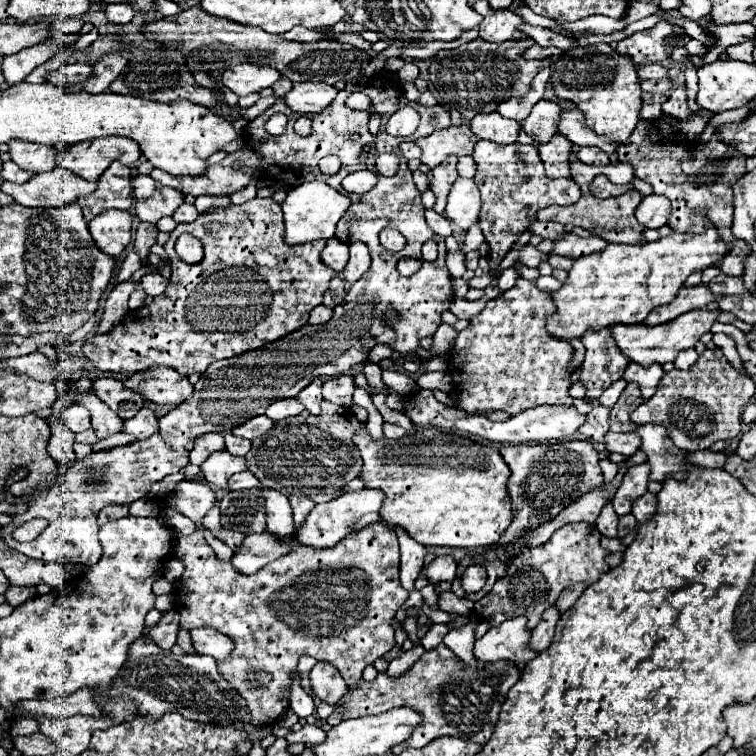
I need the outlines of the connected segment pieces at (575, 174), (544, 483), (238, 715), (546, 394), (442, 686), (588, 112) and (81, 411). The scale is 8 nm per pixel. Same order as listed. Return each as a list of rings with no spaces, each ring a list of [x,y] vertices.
[[[572,155],[572,163],[570,163],[570,171],[572,171],[572,179],[576,179],[576,183],[580,185],[582,189],[582,197],[578,203],[574,203],[572,207],[548,207],[548,209],[542,209],[538,211],[538,219],[540,221],[556,221],[556,223],[572,223],[572,225],[580,225],[584,229],[588,229],[592,235],[598,235],[610,243],[630,243],[630,245],[644,245],[646,239],[642,237],[642,231],[644,227],[636,221],[634,217],[634,211],[636,207],[640,205],[642,201],[642,193],[632,189],[632,191],[626,191],[624,195],[618,195],[618,197],[608,197],[608,199],[598,199],[590,193],[590,183],[596,175],[608,175],[610,181],[620,181],[620,183],[628,183],[634,175],[628,175],[628,169],[630,165],[626,163],[616,163],[616,165],[606,165],[606,167],[588,167],[584,163],[578,163],[576,157]]]
[[[564,441],[564,443],[554,443],[554,445],[506,445],[506,447],[500,447],[500,455],[502,459],[506,459],[506,465],[512,471],[508,477],[506,489],[510,495],[510,505],[512,505],[514,515],[512,515],[510,527],[504,531],[504,535],[498,539],[496,545],[488,547],[488,551],[484,551],[482,555],[466,555],[458,563],[460,571],[472,563],[482,565],[488,571],[486,585],[480,591],[470,593],[470,595],[466,595],[462,589],[462,583],[460,583],[462,575],[456,575],[456,579],[452,581],[452,591],[472,601],[478,601],[484,595],[488,595],[496,579],[502,579],[506,575],[510,561],[522,553],[522,549],[512,549],[506,545],[518,543],[518,539],[522,539],[530,527],[538,527],[554,519],[564,507],[580,499],[584,493],[592,491],[594,487],[600,487],[604,481],[602,469],[598,465],[598,453],[590,441]]]
[[[134,641],[128,659],[114,679],[114,687],[106,693],[108,697],[130,697],[138,705],[140,715],[164,715],[168,711],[178,711],[188,719],[198,719],[200,723],[218,723],[244,727],[250,721],[250,711],[246,701],[226,683],[218,673],[216,661],[208,655],[174,655],[160,649],[154,643]]]
[[[518,277],[512,289],[504,291],[500,299],[488,301],[482,313],[470,319],[470,325],[456,337],[450,361],[450,375],[458,389],[458,405],[462,411],[470,415],[478,411],[506,411],[510,415],[516,415],[520,411],[546,403],[562,403],[564,407],[570,407],[570,403],[574,403],[574,399],[568,395],[570,375],[566,371],[574,349],[568,341],[554,339],[546,333],[546,317],[552,315],[552,311],[554,305],[550,293],[540,291],[534,281]]]
[[[440,643],[436,649],[426,651],[414,663],[414,667],[398,679],[392,679],[386,673],[380,673],[374,681],[364,681],[364,679],[358,681],[356,689],[348,691],[336,703],[334,713],[328,717],[328,723],[338,725],[340,721],[350,719],[350,717],[378,715],[396,707],[410,707],[422,715],[422,735],[406,739],[406,745],[402,745],[402,749],[424,747],[432,739],[444,737],[444,735],[464,737],[464,739],[484,745],[494,731],[500,707],[506,701],[506,693],[518,679],[520,679],[520,669],[516,663],[496,661],[496,663],[484,663],[484,665],[482,663],[468,665],[468,663],[462,663],[444,643]]]
[[[602,43],[574,47],[564,51],[552,63],[550,85],[558,99],[578,105],[586,117],[586,125],[590,125],[598,135],[606,135],[618,143],[628,143],[628,137],[640,119],[642,89],[636,77],[636,67],[626,59],[626,55],[618,55],[610,45]]]
[[[80,403],[70,405],[64,411],[64,419],[66,419],[66,425],[70,427],[70,431],[74,431],[74,433],[90,429],[90,411]]]

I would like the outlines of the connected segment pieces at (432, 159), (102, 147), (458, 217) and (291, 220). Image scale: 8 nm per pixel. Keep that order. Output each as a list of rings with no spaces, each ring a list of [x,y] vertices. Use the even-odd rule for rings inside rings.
[[[460,125],[460,127],[448,127],[442,131],[434,131],[428,137],[422,137],[416,141],[416,145],[422,149],[422,163],[428,165],[430,169],[434,169],[436,165],[440,165],[448,155],[472,155],[474,143],[478,141],[478,137],[470,131],[468,125]]]
[[[107,136],[76,143],[56,157],[58,167],[76,173],[82,179],[96,181],[112,161],[132,167],[140,159],[138,143],[122,136]]]
[[[456,179],[446,205],[446,217],[468,231],[480,217],[480,191],[472,179]]]
[[[310,181],[300,187],[292,187],[288,191],[288,197],[282,203],[286,245],[302,245],[302,243],[310,243],[316,239],[334,237],[336,223],[342,219],[348,207],[350,207],[350,199],[324,181]]]

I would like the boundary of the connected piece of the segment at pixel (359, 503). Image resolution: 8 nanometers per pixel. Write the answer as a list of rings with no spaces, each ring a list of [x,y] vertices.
[[[360,489],[360,491],[354,491],[354,493],[346,493],[346,495],[338,497],[338,499],[332,499],[328,503],[320,503],[320,505],[316,505],[308,513],[308,517],[304,519],[302,527],[298,527],[298,531],[296,531],[298,543],[300,545],[314,547],[314,549],[334,547],[348,533],[358,531],[358,529],[362,529],[362,527],[378,521],[382,501],[384,501],[382,491],[376,491],[376,489]]]

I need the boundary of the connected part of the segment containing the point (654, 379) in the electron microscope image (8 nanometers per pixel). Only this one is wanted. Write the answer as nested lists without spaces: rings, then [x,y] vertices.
[[[630,363],[624,371],[624,379],[626,383],[636,383],[642,391],[642,399],[650,399],[662,379],[664,371],[662,365],[650,365],[650,367],[642,367],[638,363]]]

